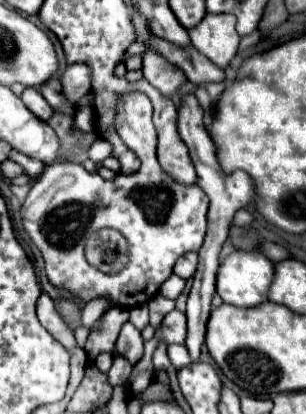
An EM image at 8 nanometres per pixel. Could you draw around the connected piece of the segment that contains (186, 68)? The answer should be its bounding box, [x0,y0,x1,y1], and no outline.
[152,39,226,85]

